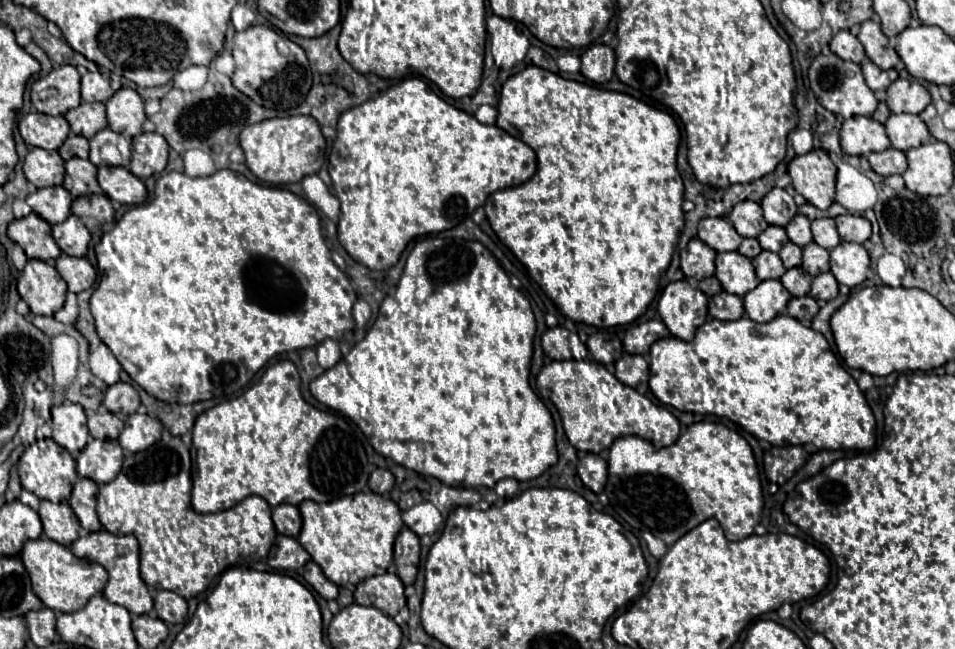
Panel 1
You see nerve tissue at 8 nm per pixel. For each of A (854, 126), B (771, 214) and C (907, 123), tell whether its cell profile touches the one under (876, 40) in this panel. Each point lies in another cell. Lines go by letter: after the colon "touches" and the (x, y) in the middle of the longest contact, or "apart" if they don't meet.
A: apart
B: apart
C: apart

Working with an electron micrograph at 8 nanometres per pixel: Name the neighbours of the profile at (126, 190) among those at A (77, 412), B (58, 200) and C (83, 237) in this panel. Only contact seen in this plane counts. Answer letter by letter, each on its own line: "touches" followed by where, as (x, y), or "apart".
A: apart
B: apart
C: apart

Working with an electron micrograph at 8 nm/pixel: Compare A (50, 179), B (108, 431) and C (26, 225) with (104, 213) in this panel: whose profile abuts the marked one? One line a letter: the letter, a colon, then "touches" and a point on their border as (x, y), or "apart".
A: apart
B: apart
C: apart

